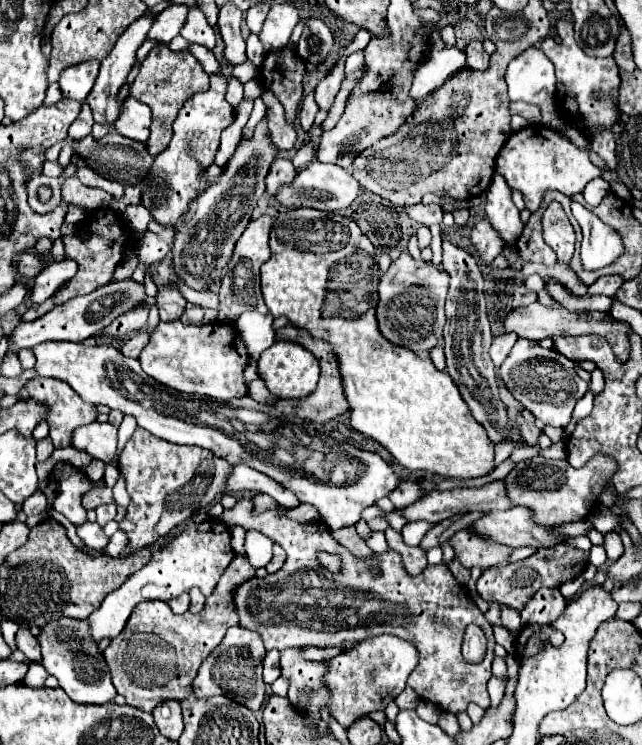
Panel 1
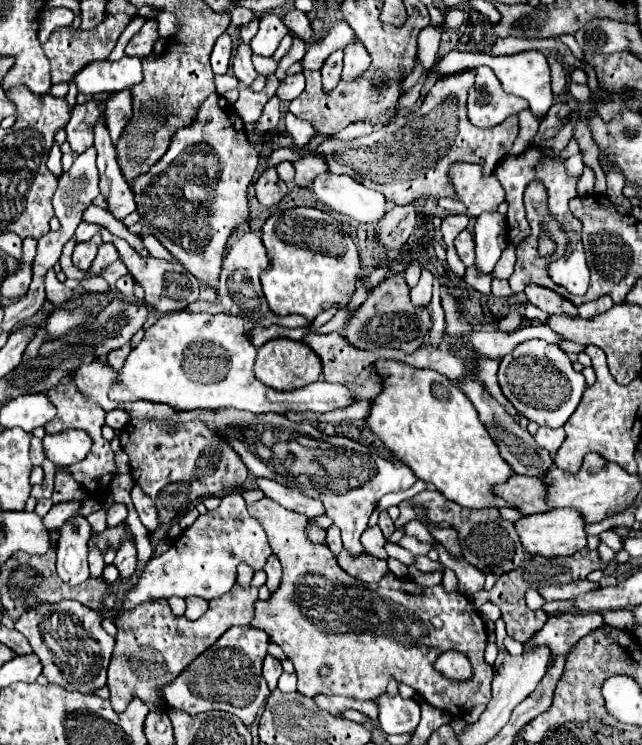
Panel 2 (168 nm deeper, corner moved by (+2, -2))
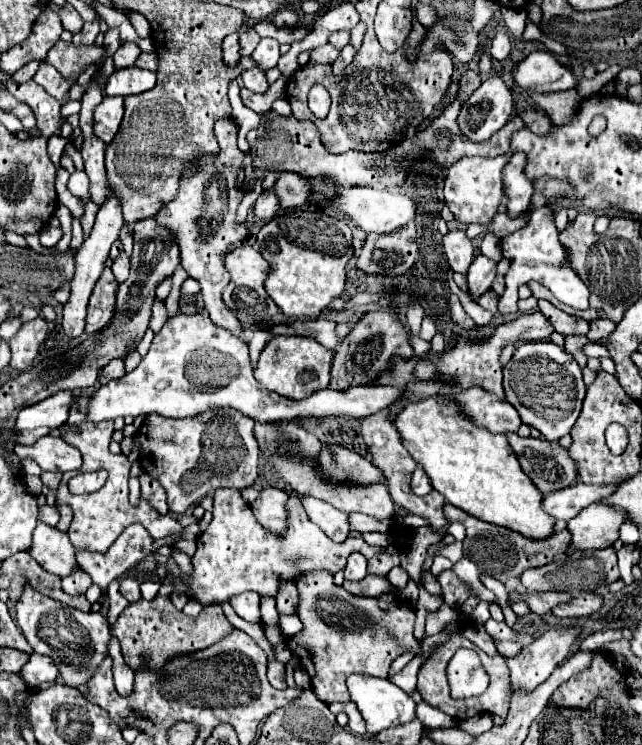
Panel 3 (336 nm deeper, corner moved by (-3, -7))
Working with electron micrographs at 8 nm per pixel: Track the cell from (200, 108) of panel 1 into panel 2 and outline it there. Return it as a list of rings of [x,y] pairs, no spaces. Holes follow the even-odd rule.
[[[212,93],[198,109],[196,119],[188,127],[180,127],[172,135],[172,143],[164,157],[156,161],[148,173],[136,177],[132,191],[138,205],[138,213],[142,217],[144,227],[178,259],[188,271],[200,281],[208,283],[212,289],[218,289],[218,275],[224,255],[224,245],[232,229],[248,219],[248,201],[246,191],[254,177],[258,165],[258,151],[248,141],[242,119],[232,111],[228,101]]]

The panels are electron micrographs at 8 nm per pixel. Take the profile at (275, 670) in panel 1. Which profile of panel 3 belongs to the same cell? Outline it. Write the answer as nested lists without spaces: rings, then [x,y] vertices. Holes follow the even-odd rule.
[[[277,660],[269,662],[267,678],[273,684],[273,688],[277,688],[277,690],[285,690],[287,688],[287,684],[285,684],[285,666],[281,662],[277,662]]]

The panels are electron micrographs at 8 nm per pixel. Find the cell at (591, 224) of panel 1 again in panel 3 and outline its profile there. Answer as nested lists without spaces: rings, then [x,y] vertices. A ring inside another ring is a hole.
[[[543,206],[543,208],[535,208],[529,214],[529,222],[525,228],[507,234],[505,238],[501,238],[501,248],[503,248],[503,256],[509,260],[509,272],[505,274],[505,292],[499,298],[499,314],[511,314],[517,312],[517,290],[523,284],[529,284],[531,280],[541,282],[543,286],[547,286],[553,296],[571,306],[571,308],[585,308],[589,306],[589,290],[587,286],[577,278],[577,274],[573,274],[573,270],[569,270],[569,266],[563,266],[565,260],[565,250],[561,250],[561,242],[559,242],[559,232],[555,230],[555,222],[553,222],[553,212],[551,208]]]

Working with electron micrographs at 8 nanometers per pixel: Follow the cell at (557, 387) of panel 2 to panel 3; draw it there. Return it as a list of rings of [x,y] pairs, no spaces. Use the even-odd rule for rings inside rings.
[[[553,342],[521,344],[503,368],[503,390],[505,398],[519,410],[523,424],[537,428],[549,442],[557,442],[571,432],[585,398],[579,364]]]

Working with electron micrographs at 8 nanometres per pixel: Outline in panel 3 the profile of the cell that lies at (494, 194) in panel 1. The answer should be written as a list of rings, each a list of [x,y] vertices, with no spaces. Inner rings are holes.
[[[479,254],[469,272],[467,272],[467,286],[469,286],[469,296],[473,302],[479,300],[479,296],[483,296],[489,288],[491,288],[491,282],[495,278],[495,262],[485,258],[483,254]]]

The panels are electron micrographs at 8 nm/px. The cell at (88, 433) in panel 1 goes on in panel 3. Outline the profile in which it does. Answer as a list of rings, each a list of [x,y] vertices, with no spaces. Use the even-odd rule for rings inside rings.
[[[43,436],[31,446],[17,444],[13,452],[19,458],[31,458],[41,466],[41,470],[49,472],[67,472],[81,468],[81,454],[73,446],[69,446],[63,438]]]

